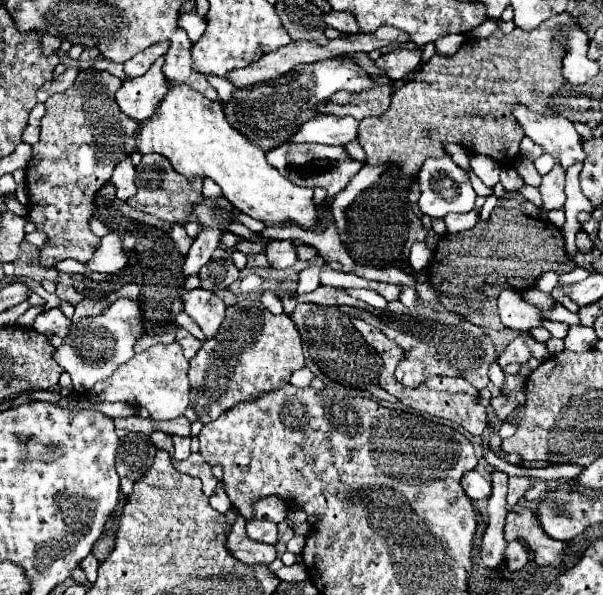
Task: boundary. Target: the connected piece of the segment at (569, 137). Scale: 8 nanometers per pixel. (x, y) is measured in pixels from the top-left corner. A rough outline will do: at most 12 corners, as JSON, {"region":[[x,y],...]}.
{"region":[[517,105],[525,135],[563,169],[585,161],[575,125]]}

